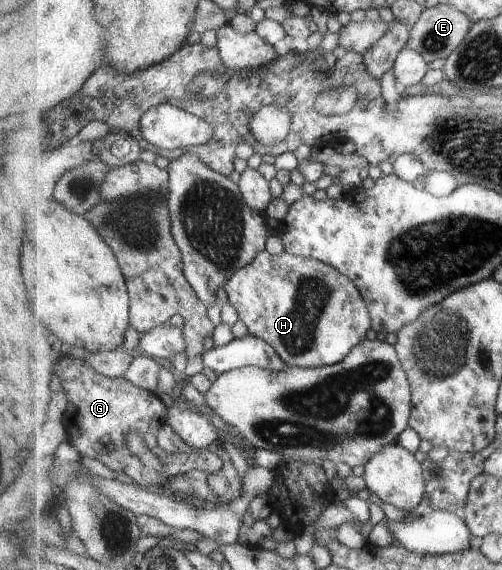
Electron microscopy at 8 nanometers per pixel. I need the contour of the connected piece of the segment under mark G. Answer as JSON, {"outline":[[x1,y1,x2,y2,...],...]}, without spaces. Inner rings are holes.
{"outline":[[65,354,55,365,58,388,67,397,66,407,56,415,55,429,63,436,68,454,97,459,112,471,125,473,142,486,164,490,163,485,172,476,201,470,208,474,222,471,223,459,207,449,191,453,167,453,158,442,161,425,166,424,168,408,154,392,139,387,125,378,110,378,97,373,86,360],[137,429,147,447,165,463,161,471,149,469,129,447,127,435]]}

